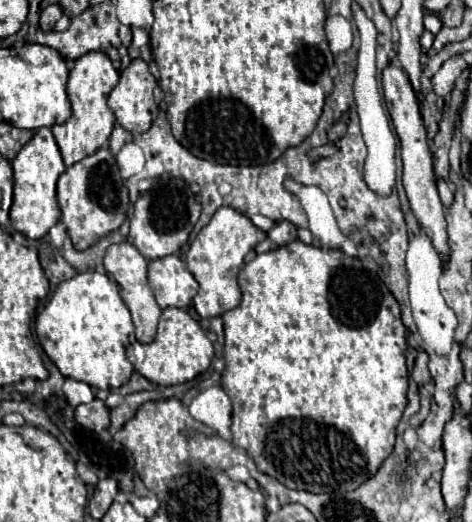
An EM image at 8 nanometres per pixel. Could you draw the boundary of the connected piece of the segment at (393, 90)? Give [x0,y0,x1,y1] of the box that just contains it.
[382,62,450,262]

